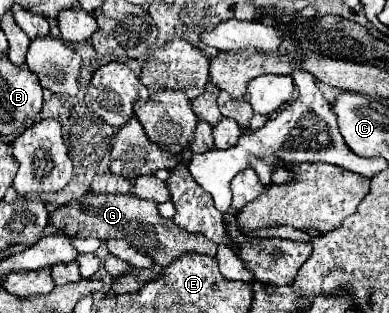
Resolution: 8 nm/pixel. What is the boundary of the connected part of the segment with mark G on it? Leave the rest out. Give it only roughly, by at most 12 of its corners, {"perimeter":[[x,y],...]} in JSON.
{"perimeter":[[86,193],[50,225],[128,241],[160,267],[216,255],[206,235],[136,195]]}

